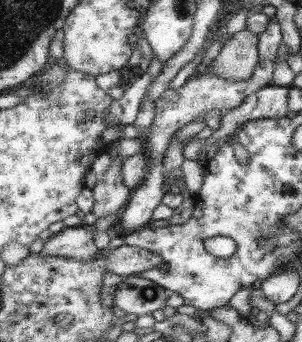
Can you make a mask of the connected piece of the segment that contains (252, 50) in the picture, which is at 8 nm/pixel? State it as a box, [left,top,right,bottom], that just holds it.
[210,30,259,80]

